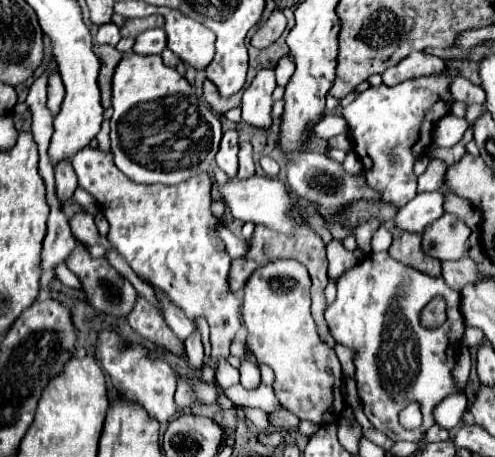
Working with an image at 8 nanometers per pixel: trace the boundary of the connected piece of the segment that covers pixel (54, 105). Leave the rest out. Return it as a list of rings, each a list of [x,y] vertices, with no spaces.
[[[52,74],[52,78],[48,78],[48,102],[46,102],[46,108],[52,112],[52,116],[58,114],[62,100],[64,100],[62,78],[60,74]]]

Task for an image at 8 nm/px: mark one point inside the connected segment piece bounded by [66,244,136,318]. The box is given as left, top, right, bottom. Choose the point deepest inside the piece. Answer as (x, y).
(108, 291)

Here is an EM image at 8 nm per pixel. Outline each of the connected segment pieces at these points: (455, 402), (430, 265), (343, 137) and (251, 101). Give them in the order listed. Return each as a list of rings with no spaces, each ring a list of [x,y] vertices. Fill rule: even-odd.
[[[464,392],[450,394],[444,402],[436,406],[436,424],[446,430],[452,430],[462,420],[466,406],[468,406],[468,398]]]
[[[396,226],[388,228],[392,234],[392,246],[388,248],[388,254],[404,264],[416,266],[420,272],[440,276],[440,260],[428,256],[422,250],[422,234],[420,232],[408,232],[400,230]]]
[[[343,133],[332,137],[328,140],[328,148],[338,148],[345,152],[350,152],[353,150],[353,141],[351,138],[351,150],[350,150],[350,139],[347,133]]]
[[[272,68],[258,70],[256,78],[250,82],[250,86],[244,90],[244,96],[242,96],[242,120],[244,122],[252,126],[260,126],[260,128],[270,126],[274,88],[276,88],[274,70]]]

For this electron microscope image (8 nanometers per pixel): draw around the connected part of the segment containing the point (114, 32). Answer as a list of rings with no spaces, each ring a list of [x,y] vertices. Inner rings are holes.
[[[112,22],[100,26],[100,30],[98,30],[98,34],[96,34],[96,42],[98,42],[98,44],[116,46],[120,38],[122,38],[122,36],[120,36],[120,28],[118,28],[116,24],[112,24]]]

